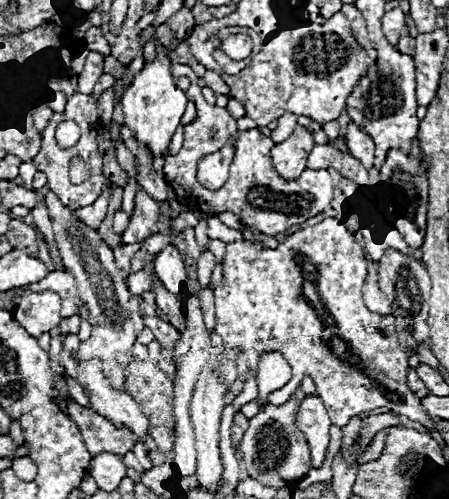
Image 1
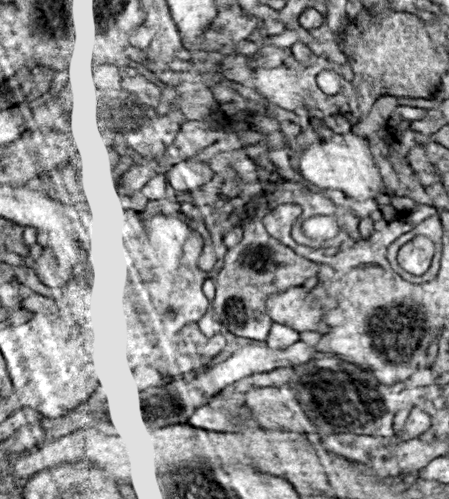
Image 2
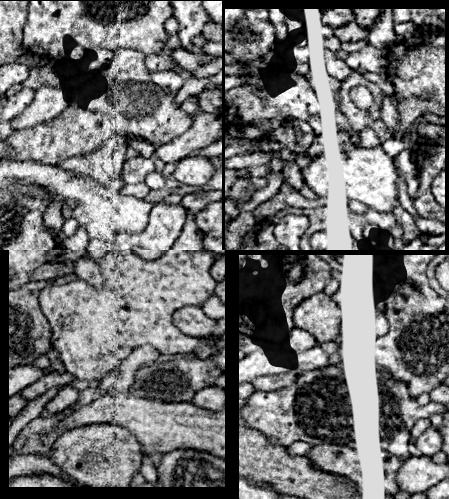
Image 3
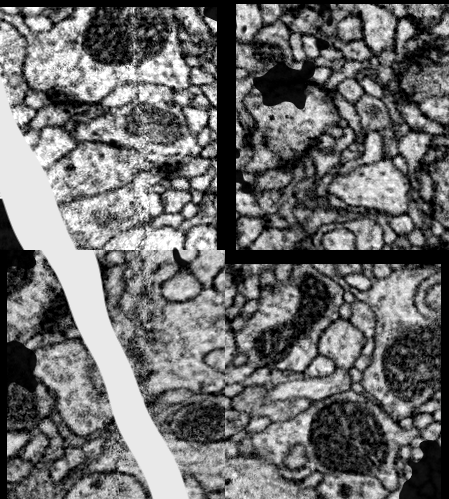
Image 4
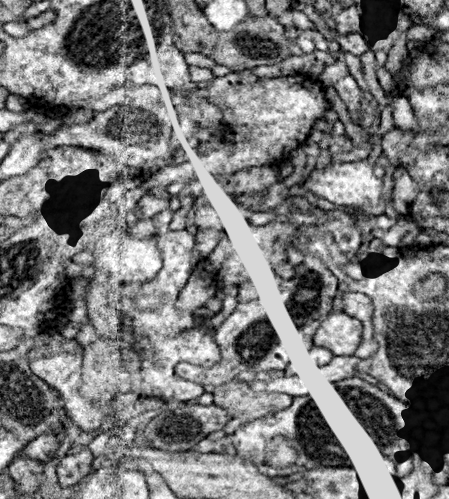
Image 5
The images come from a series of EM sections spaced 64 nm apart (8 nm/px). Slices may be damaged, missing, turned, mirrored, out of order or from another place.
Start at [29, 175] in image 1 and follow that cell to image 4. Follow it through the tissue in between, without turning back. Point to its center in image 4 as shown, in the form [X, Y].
[319, 76]

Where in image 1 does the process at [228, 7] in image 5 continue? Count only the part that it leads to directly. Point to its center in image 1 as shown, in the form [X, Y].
[17, 269]

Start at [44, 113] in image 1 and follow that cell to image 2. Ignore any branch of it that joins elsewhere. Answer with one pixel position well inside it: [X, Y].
[332, 51]

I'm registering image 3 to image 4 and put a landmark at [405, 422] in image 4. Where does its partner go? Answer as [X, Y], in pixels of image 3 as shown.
[420, 395]

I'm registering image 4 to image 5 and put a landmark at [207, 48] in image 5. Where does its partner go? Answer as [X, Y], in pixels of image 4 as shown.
[207, 52]

